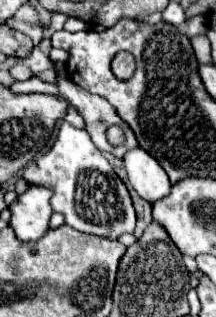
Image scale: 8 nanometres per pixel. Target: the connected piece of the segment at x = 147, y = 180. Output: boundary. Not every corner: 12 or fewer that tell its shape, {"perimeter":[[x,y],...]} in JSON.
{"perimeter":[[130,150],[124,168],[146,202],[170,192],[168,174],[146,150]]}

